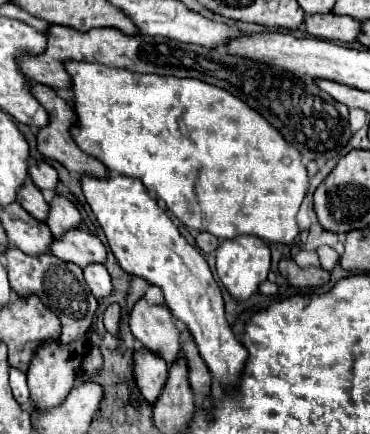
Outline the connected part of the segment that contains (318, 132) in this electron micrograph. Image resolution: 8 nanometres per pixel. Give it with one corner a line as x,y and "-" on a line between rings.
50,24
46,50
36,56
24,52
18,58
18,68
28,80
48,84
50,88
68,88
70,78
64,70
64,60
100,62
104,66
126,68
140,74
198,78
202,82
220,86
244,100
250,108
258,110
294,148
298,148
304,160
334,158
352,136
348,108
330,98
330,94
320,90
310,78
298,78
290,72
282,72
248,58
230,56
206,46
184,44
160,36
126,36
116,28
92,28
88,32
80,32
70,26

